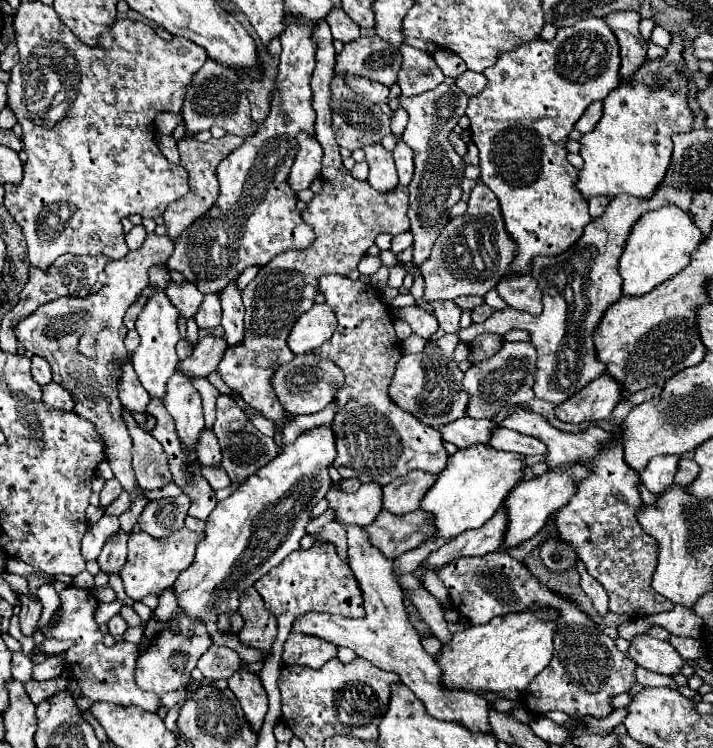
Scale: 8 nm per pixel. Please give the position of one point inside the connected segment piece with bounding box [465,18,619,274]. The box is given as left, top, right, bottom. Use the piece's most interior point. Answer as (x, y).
(520, 121)

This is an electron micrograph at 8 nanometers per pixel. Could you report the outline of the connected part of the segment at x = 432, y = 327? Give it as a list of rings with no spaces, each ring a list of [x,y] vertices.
[[[405,306],[405,308],[397,308],[397,314],[401,320],[409,322],[411,330],[419,336],[423,336],[425,340],[439,330],[439,324],[437,324],[437,318],[433,312],[427,312],[419,306]]]

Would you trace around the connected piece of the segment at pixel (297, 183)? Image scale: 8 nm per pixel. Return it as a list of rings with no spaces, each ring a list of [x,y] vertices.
[[[301,132],[297,136],[297,142],[299,142],[299,154],[295,156],[291,174],[287,178],[287,184],[291,186],[293,192],[307,190],[309,184],[321,172],[321,146],[317,144],[317,140],[311,134]]]

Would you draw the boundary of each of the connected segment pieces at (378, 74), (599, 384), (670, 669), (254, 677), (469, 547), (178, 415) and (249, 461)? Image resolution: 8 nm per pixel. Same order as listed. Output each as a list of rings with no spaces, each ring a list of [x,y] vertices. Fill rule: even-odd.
[[[361,36],[345,44],[343,52],[335,56],[337,78],[367,78],[385,86],[397,82],[401,68],[401,52],[385,44],[379,36]]]
[[[609,374],[599,376],[577,392],[571,400],[557,406],[557,418],[563,422],[583,422],[583,420],[603,420],[609,418],[617,402],[621,400],[621,384],[611,380]]]
[[[649,634],[635,636],[631,640],[627,656],[635,664],[639,664],[651,672],[665,674],[665,676],[677,674],[683,666],[683,658],[675,652],[675,648],[669,642],[651,638]]]
[[[243,662],[241,668],[229,678],[229,688],[235,692],[249,724],[253,724],[253,730],[259,732],[267,714],[267,694],[259,680],[259,674],[247,670]]]
[[[501,506],[495,512],[495,516],[489,518],[481,528],[465,530],[461,536],[457,536],[455,540],[451,540],[449,544],[439,548],[437,552],[433,552],[423,562],[423,566],[437,570],[437,568],[445,566],[447,562],[451,562],[455,558],[461,558],[461,556],[483,556],[483,554],[493,552],[503,544],[507,524],[509,524],[507,512]]]
[[[175,372],[167,382],[167,396],[163,400],[167,412],[173,416],[177,432],[183,444],[191,450],[189,458],[195,458],[193,446],[199,438],[199,432],[205,428],[201,396],[181,372]]]
[[[221,394],[217,398],[217,420],[215,420],[213,430],[217,432],[221,452],[223,452],[223,468],[229,474],[231,482],[247,480],[249,474],[257,472],[261,466],[269,464],[277,456],[279,448],[277,448],[275,440],[263,436],[257,428],[253,428],[253,424],[245,416],[245,412],[237,406],[237,402],[231,396]]]

